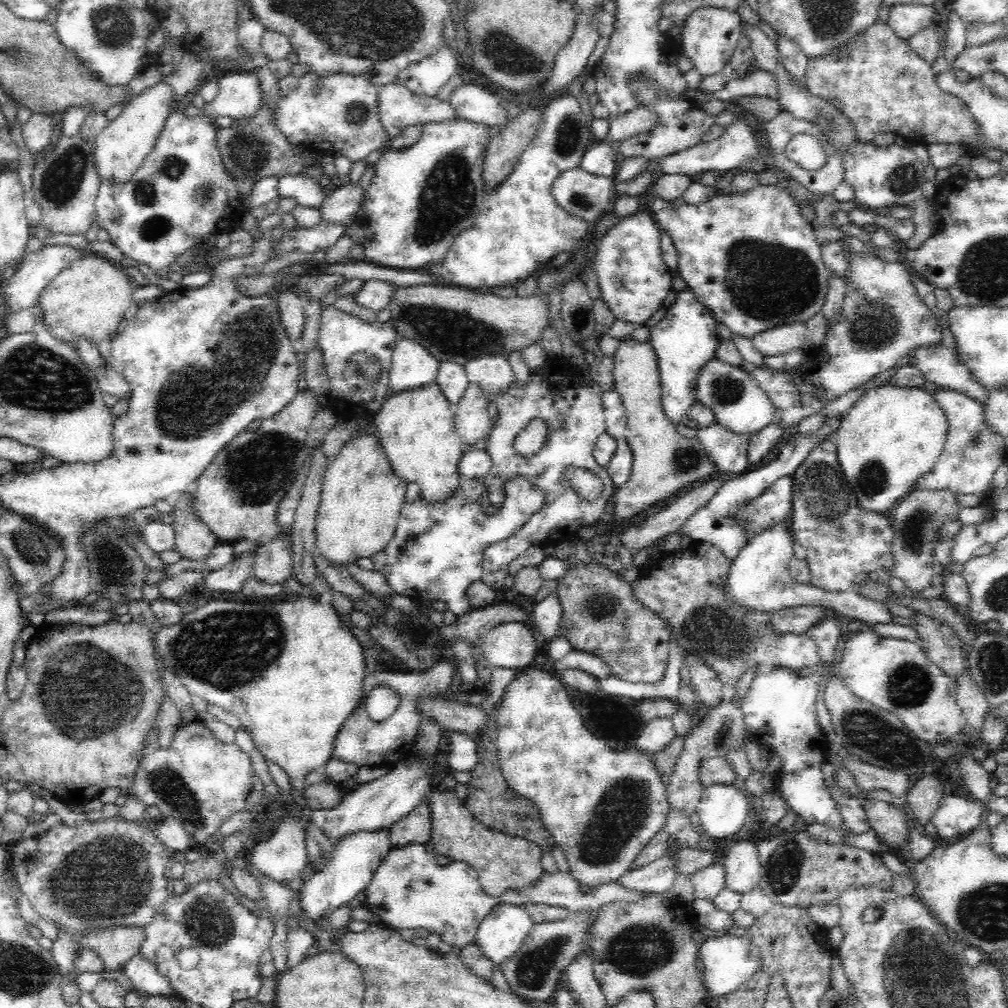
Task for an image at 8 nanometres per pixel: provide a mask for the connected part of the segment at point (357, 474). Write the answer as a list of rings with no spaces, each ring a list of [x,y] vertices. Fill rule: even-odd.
[[[360,434],[350,438],[342,450],[336,454],[336,458],[330,460],[330,466],[324,476],[322,484],[322,498],[316,514],[316,546],[330,564],[354,564],[358,558],[368,558],[378,552],[382,552],[390,540],[394,540],[398,518],[402,514],[402,508],[406,504],[406,486],[404,482],[390,466],[390,460],[386,458],[386,452],[382,450],[382,444],[376,434]]]

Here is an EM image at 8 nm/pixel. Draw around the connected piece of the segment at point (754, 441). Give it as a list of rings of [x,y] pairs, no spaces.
[[[768,424],[766,428],[762,428],[760,432],[748,436],[750,438],[750,446],[748,446],[748,464],[752,468],[760,468],[770,452],[778,450],[778,446],[782,444],[782,438],[784,436],[784,430],[776,424]]]

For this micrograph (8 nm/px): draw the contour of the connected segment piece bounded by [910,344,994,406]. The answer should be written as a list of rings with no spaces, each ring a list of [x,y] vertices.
[[[938,344],[938,346],[922,346],[910,356],[912,356],[910,366],[918,366],[924,372],[926,380],[938,384],[940,388],[966,394],[982,406],[988,404],[990,394],[994,390],[976,380],[972,370],[958,360],[958,352]]]

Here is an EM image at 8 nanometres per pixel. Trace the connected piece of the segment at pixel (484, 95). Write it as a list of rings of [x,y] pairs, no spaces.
[[[466,82],[454,88],[448,96],[448,106],[456,118],[470,120],[474,124],[504,126],[508,122],[508,112],[500,104],[498,96],[474,82]]]

